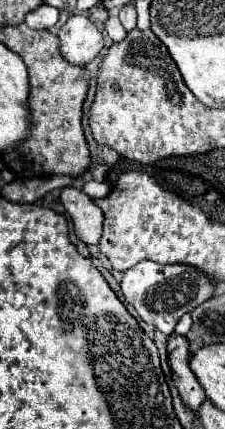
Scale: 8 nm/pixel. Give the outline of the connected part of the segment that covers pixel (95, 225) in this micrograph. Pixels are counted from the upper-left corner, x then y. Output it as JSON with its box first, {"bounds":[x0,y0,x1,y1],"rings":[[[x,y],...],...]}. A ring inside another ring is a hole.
{"bounds":[60,186,104,244],"rings":[[[74,186],[62,188],[60,202],[66,208],[66,212],[72,216],[78,238],[86,244],[98,244],[104,216],[102,216],[102,210],[96,206],[96,202]]]}

